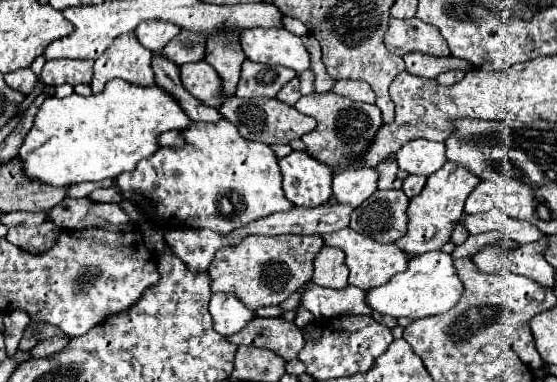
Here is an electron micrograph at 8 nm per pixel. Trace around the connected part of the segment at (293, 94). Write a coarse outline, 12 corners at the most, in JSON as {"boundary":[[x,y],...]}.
{"boundary":[[299,79],[289,81],[277,99],[287,105],[295,105],[299,93]]}

